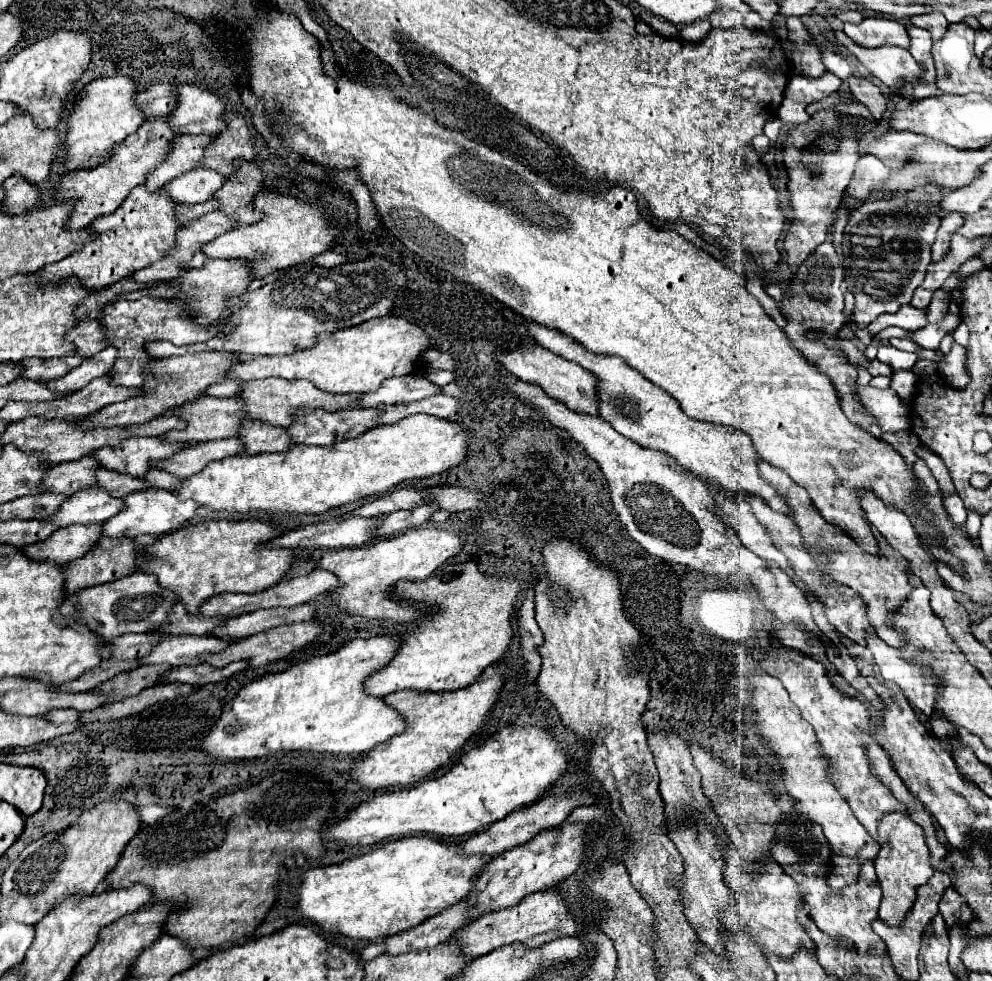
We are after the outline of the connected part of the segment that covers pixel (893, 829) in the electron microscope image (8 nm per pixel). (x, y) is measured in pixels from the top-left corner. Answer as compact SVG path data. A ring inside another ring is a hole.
M886 815L880 821L880 853L874 861L876 875L882 887L882 903L880 903L880 919L888 925L902 925L908 917L916 901L916 889L934 875L934 867L930 865L930 849L926 845L926 837L920 825L910 821L904 815Z

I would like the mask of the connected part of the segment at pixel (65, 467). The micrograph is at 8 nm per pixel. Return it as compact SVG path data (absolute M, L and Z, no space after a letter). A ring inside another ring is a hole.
M90 455L72 463L52 465L44 477L44 487L46 491L60 491L60 493L72 495L80 489L96 485L98 469L100 469L100 463Z

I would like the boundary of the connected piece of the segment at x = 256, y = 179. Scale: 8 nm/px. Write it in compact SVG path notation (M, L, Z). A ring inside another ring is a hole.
M240 163L240 169L228 177L224 187L214 195L220 201L220 209L232 215L242 225L252 225L264 215L252 207L256 193L264 187L262 167L254 163Z

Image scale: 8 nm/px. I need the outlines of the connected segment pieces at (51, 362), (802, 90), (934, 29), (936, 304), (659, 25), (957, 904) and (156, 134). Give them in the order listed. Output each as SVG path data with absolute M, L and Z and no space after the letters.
M64 357L64 359L24 359L22 365L26 367L26 371L22 373L22 377L28 379L58 379L62 375L66 375L68 371L72 371L74 367L82 365L86 359L84 357Z
M826 71L818 79L792 77L786 85L784 95L794 101L820 101L820 99L826 99L834 91L838 91L838 77L830 71Z
M926 13L926 15L918 15L918 17L912 17L910 21L912 21L914 25L918 25L918 27L930 31L934 41L938 41L938 39L944 35L946 27L948 27L948 21L946 21L946 17L944 17L942 13Z
M938 289L926 309L928 323L940 323L948 315L948 305L950 305L950 293L944 289Z
M644 13L640 16L640 20L652 26L656 33L664 37L676 38L680 35L680 30L678 33L678 29L675 25L672 25L663 19L660 20L659 17Z
M948 887L948 891L942 895L940 915L946 919L948 927L952 927L956 923L968 923L968 919L972 919L972 911L968 909L966 901L960 895L956 895L956 891L952 891L952 887Z
M168 115L156 117L150 121L144 121L136 133L128 135L128 139L124 139L124 143L116 147L116 153L112 155L108 163L94 167L94 169L78 169L78 171L66 173L62 183L58 185L58 193L54 195L54 199L58 201L74 199L76 201L72 217L70 217L70 227L72 229L88 227L96 217L114 213L124 203L128 193L134 187L144 185L148 173L152 173L158 165L164 163L164 159L172 151L172 139L176 137L178 133L170 127L170 117Z

